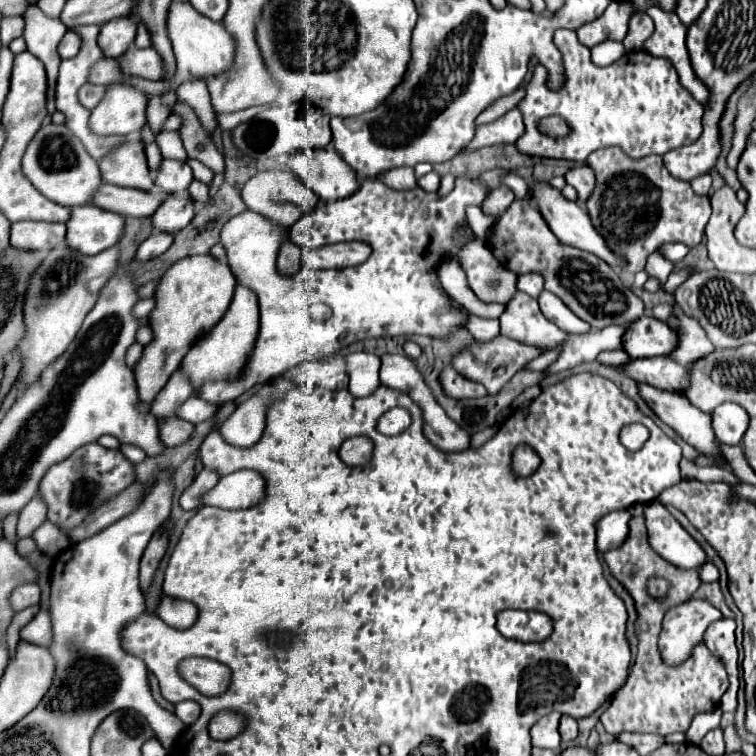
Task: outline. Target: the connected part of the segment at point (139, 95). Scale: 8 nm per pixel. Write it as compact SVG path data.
M111 83L107 85L107 91L99 105L91 111L89 127L97 135L129 135L133 131L141 131L147 125L147 103L149 95L145 95L137 87L127 83Z

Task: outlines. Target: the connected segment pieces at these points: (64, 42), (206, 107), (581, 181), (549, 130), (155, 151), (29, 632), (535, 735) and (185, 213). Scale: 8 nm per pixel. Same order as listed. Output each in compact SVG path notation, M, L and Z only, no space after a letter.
M67 31L67 33L65 33L65 37L61 39L59 47L57 47L57 53L59 53L59 57L61 57L61 59L71 59L71 57L75 57L75 55L77 55L79 45L81 45L79 35L77 35L77 33L73 33L73 31Z
M187 81L183 83L179 89L177 89L177 101L193 107L195 115L199 117L203 129L207 131L209 137L213 137L215 129L219 127L217 125L217 117L215 117L215 111L211 107L211 101L209 101L209 91L205 87L203 81Z
M587 165L569 169L569 171L565 173L565 181L577 189L577 193L579 193L579 203L581 203L581 205L587 201L587 197L591 195L591 189L593 189L593 185L595 185L593 171L591 171Z
M553 115L553 117L545 117L545 119L539 121L539 131L541 131L543 135L558 138L568 134L569 125L567 125L563 119L559 119L559 117Z
M145 143L145 153L147 153L147 161L149 161L149 169L151 169L151 173L155 175L157 173L157 169L159 169L159 165L161 165L161 151L159 151L159 147L155 145L155 143Z
M41 607L41 611L37 613L37 617L27 623L23 629L21 629L21 639L25 639L27 643L33 643L33 645L41 645L41 647L49 647L49 643L53 641L53 629L51 629L51 619L49 619L49 611L45 611Z
M557 711L541 717L531 727L531 743L535 747L545 747L545 749L559 751L559 731L557 731L559 719L561 719L561 713L557 713Z
M169 195L169 199L163 201L161 207L153 213L153 227L161 233L175 235L189 225L195 215L193 209L193 201L187 195Z

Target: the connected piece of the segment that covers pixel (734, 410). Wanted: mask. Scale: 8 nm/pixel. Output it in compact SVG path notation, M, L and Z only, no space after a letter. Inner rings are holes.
M723 403L711 413L711 421L713 421L713 431L721 443L741 445L743 433L749 423L745 409L741 411L741 407L735 403Z

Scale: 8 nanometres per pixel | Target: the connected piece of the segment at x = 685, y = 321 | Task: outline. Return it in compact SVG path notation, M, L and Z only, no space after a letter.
M673 303L673 315L667 319L667 323L669 327L677 327L677 331L681 331L681 343L677 343L671 355L671 359L677 359L677 363L681 365L693 363L715 349L707 339L703 327L699 327L695 319L685 317L677 303Z

